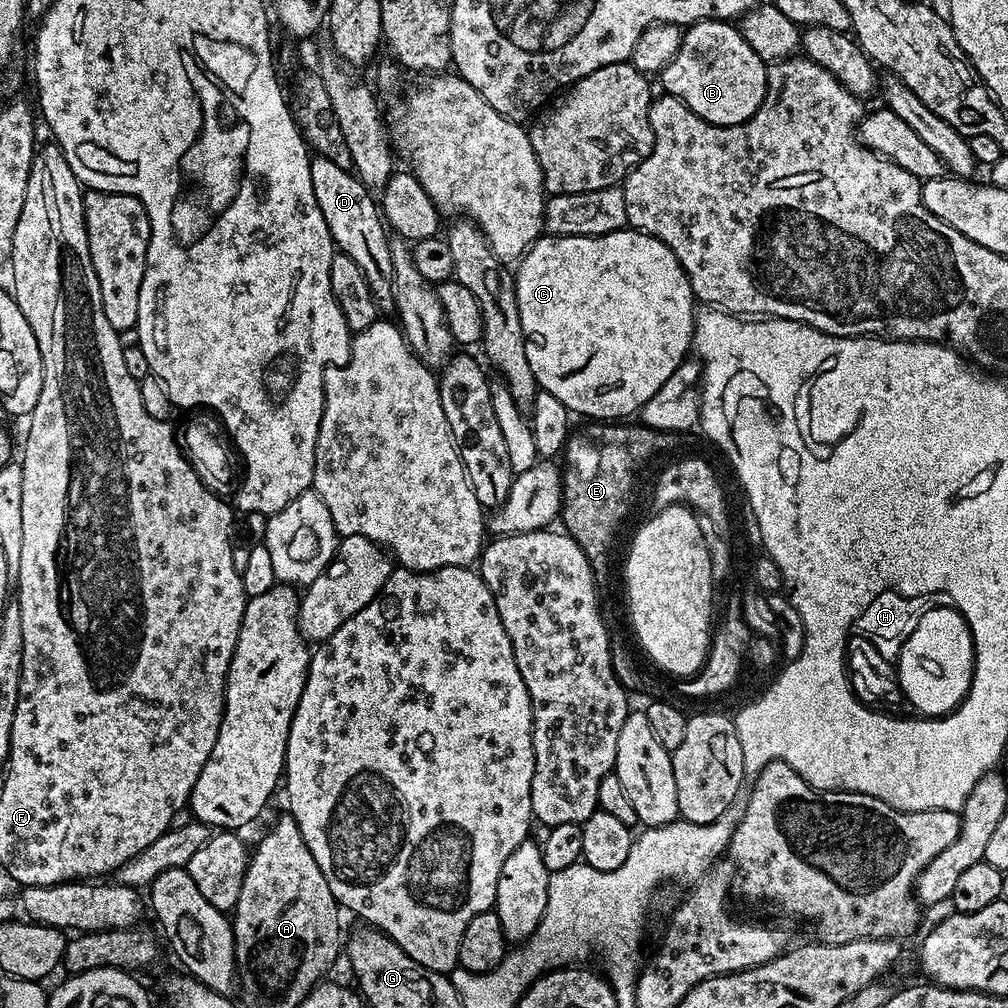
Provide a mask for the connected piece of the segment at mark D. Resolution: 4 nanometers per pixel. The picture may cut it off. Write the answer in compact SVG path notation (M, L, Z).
M315 155L310 166L310 180L318 208L326 219L335 247L354 259L370 286L377 307L388 312L395 309L393 298L393 260L390 258L391 241L379 205L371 192L353 171L338 166L332 159Z

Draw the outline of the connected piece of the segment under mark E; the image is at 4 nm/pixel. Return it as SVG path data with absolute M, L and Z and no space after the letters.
M588 422L585 428L580 428L571 433L567 444L564 445L562 460L568 465L562 468L562 503L559 519L564 520L563 531L567 532L574 542L586 554L590 564L604 567L604 551L608 547L608 540L612 533L613 525L622 514L630 510L628 499L632 496L632 487L636 484L636 471L647 460L655 458L659 452L667 453L672 444L677 440L674 432L659 432L647 428L639 422Z

